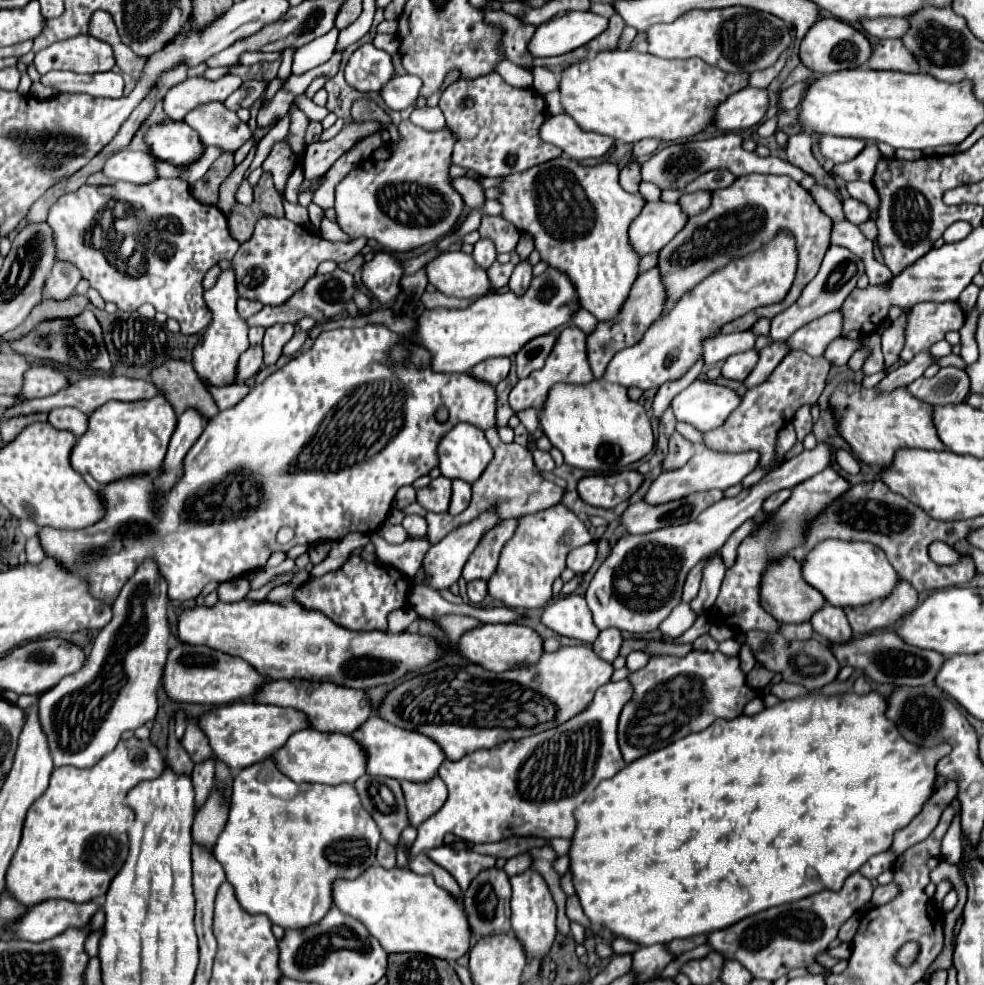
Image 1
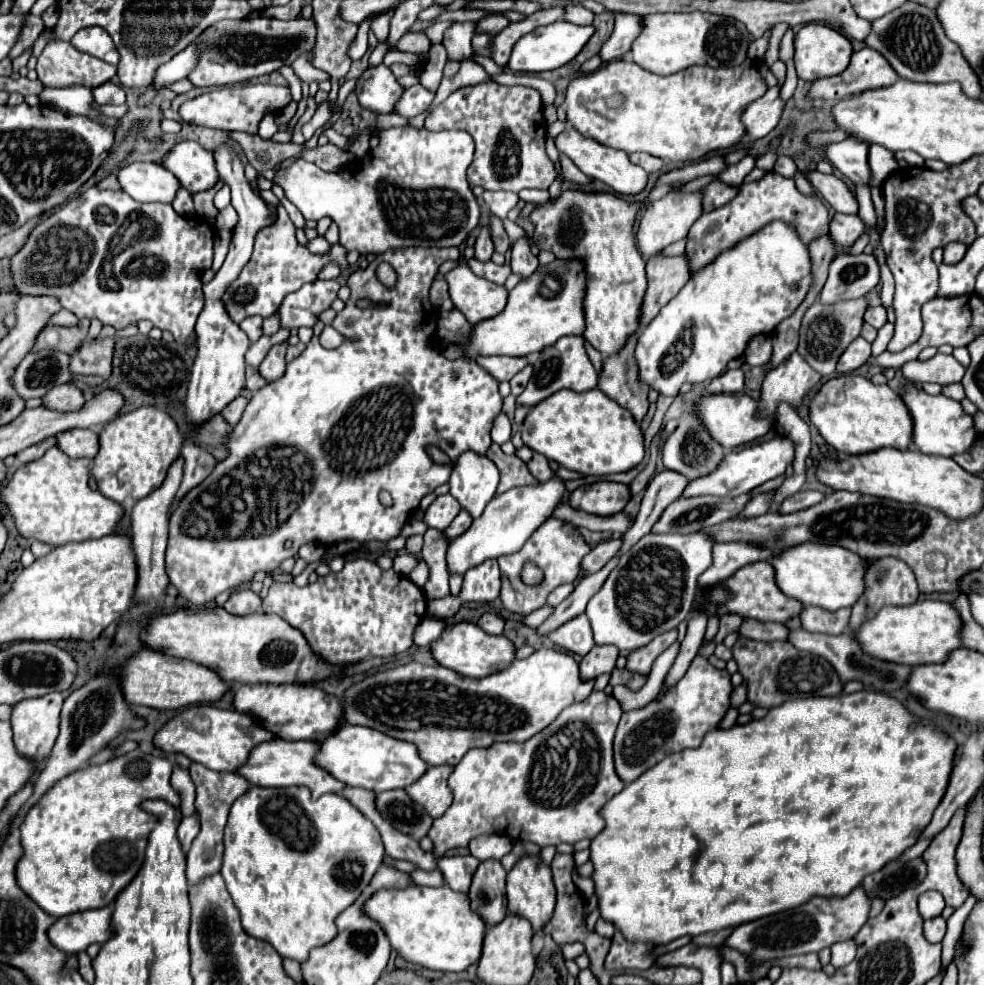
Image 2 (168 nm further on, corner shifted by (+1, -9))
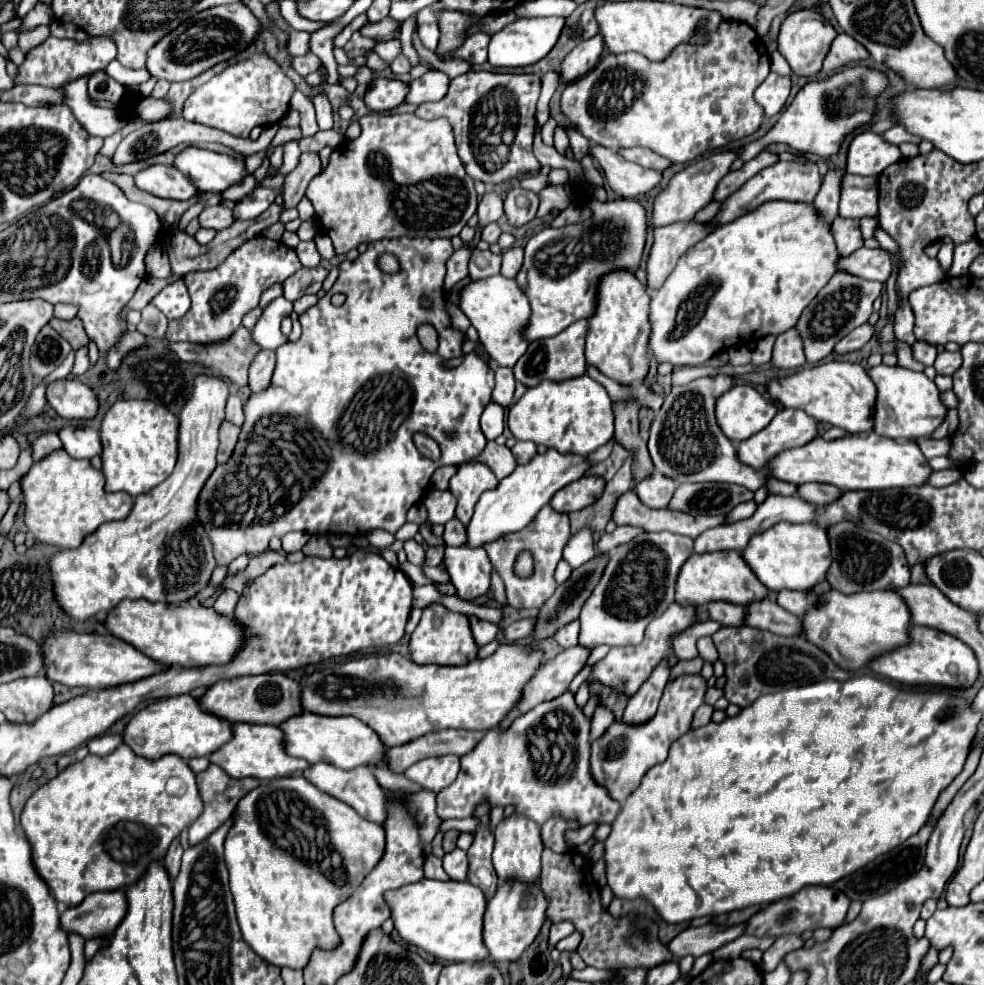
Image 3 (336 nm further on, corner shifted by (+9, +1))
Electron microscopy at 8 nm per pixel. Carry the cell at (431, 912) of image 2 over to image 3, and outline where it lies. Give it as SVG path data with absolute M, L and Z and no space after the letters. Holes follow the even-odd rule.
M423 879L419 883L403 885L385 893L385 903L391 909L391 919L401 939L409 945L445 959L445 961L481 961L487 957L487 949L481 939L485 895L469 881L435 881Z

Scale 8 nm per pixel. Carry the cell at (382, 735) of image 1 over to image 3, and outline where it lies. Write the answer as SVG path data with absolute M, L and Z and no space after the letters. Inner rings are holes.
M303 713L299 717L287 719L281 725L285 733L287 753L293 757L301 757L309 763L327 763L339 769L355 769L355 767L387 767L387 745L379 741L379 735L363 725L363 721L355 717L323 717L315 713Z

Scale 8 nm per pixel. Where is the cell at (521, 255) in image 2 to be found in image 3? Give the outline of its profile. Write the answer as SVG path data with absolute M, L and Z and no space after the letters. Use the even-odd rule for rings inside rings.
M513 187L505 199L505 215L509 219L509 225L511 227L527 225L529 221L535 219L537 207L539 207L537 193L531 193L521 187Z

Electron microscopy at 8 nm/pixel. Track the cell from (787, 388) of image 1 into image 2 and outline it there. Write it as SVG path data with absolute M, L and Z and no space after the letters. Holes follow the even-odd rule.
M797 351L791 353L779 367L765 375L759 399L759 415L775 417L775 409L781 401L797 407L805 393L819 383L819 379L821 375L811 369Z

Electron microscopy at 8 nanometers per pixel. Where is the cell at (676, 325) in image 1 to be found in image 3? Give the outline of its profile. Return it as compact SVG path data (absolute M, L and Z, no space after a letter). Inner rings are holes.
M787 201L763 203L755 211L717 227L679 259L663 287L651 297L649 351L657 363L703 365L715 353L729 347L745 345L751 339L759 341L765 335L779 335L795 327L807 303L835 275L837 259L839 253L831 229L815 215L813 205Z

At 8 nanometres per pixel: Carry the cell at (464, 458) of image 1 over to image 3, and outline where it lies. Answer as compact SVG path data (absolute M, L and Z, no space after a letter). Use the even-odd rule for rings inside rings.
M465 461L457 467L457 473L449 481L449 491L457 499L457 517L463 521L463 525L469 523L475 503L479 501L481 493L487 489L493 489L497 485L497 477L483 465L481 461Z

